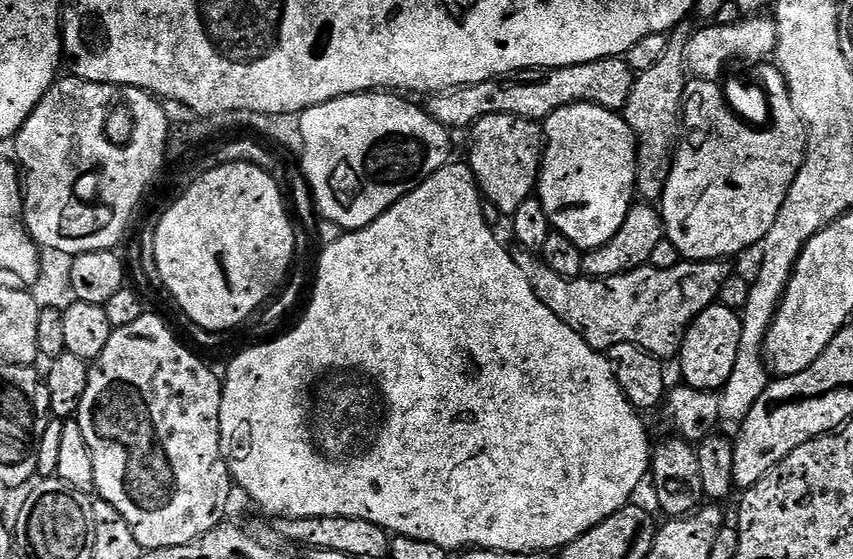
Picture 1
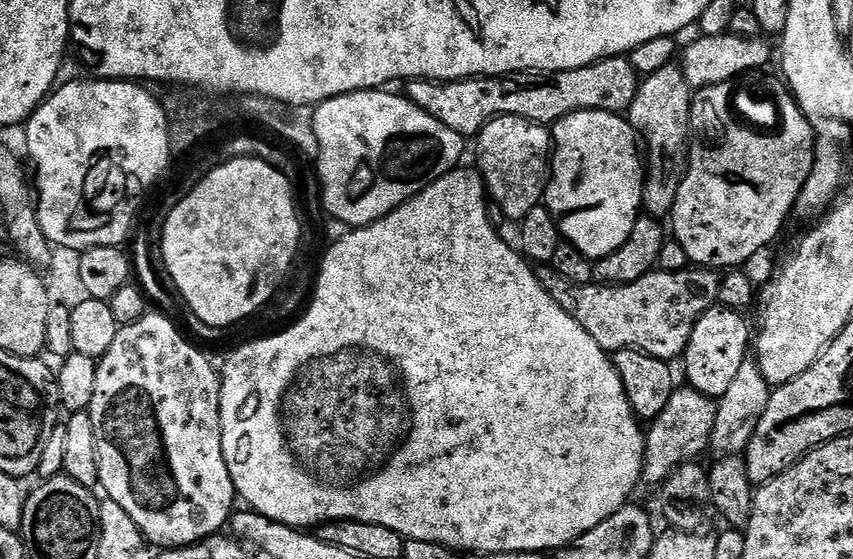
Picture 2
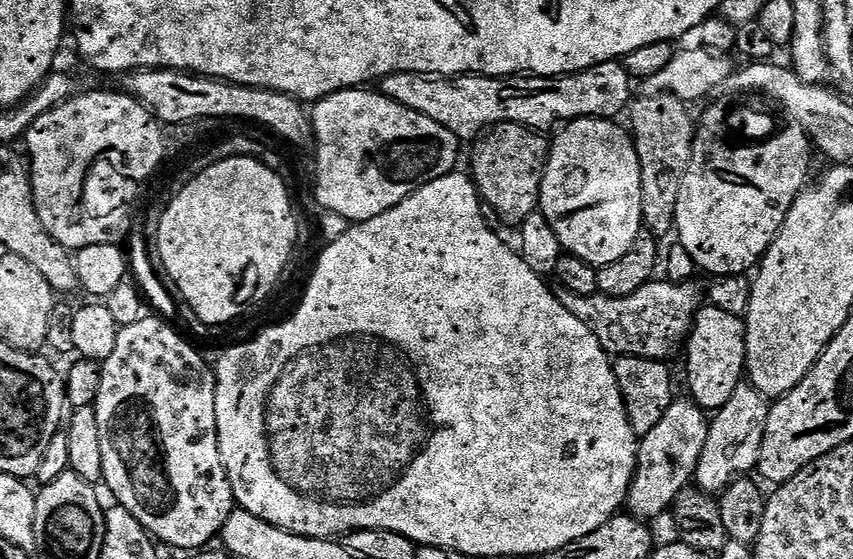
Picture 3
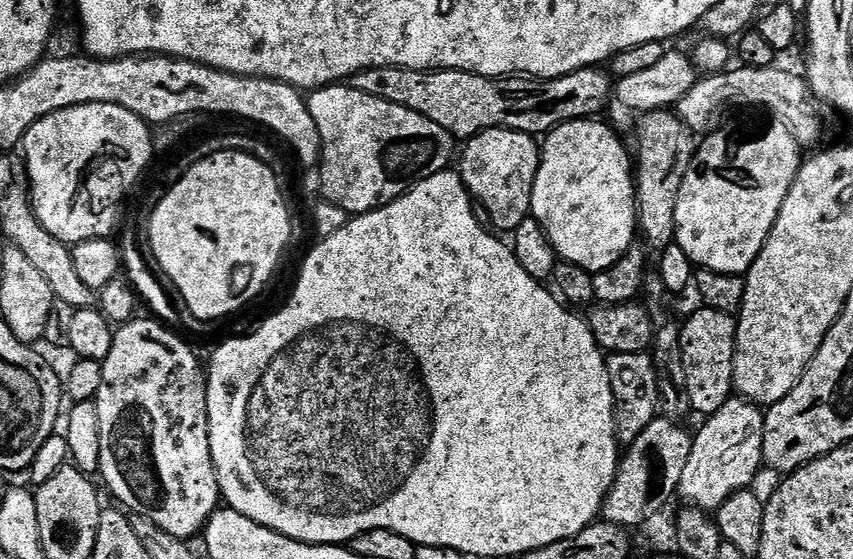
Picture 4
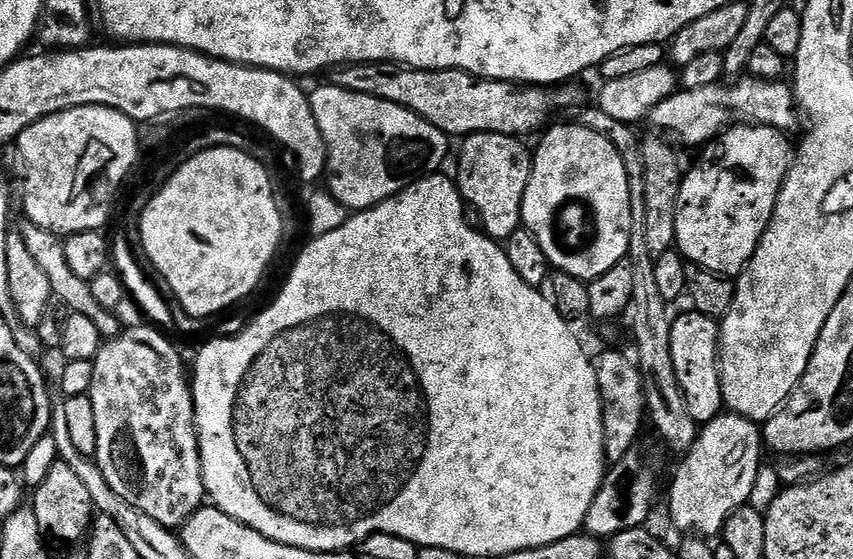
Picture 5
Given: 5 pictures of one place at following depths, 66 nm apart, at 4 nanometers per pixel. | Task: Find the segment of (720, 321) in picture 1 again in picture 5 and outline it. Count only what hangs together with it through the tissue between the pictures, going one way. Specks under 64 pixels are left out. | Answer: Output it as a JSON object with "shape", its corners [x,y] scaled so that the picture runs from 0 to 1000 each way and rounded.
{"shape":[[[805,555],[788,574],[788,637],[803,723],[821,762],[831,758],[850,735],[849,692],[844,682],[844,580],[836,567]]]}

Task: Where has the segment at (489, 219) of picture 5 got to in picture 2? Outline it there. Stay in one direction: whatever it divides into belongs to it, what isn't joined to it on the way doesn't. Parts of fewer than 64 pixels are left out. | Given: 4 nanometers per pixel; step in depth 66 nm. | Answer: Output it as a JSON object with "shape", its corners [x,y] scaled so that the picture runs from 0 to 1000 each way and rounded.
{"shape":[[[581,208],[557,245],[560,306],[567,317],[567,335],[576,363],[591,377],[591,386],[601,397],[613,394],[621,376],[634,370],[638,338],[645,320],[645,288],[647,284],[647,240],[639,224],[627,222],[625,215],[606,208]]]}

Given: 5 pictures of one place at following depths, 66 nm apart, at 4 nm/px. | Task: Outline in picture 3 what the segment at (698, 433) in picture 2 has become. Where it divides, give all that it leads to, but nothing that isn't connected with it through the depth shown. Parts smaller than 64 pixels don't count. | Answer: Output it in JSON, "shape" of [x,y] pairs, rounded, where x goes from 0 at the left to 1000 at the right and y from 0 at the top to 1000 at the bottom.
{"shape":[[[810,712],[789,714],[785,733],[776,741],[776,755],[749,785],[746,803],[746,839],[734,889],[735,914],[746,928],[763,930],[787,907],[788,898],[815,853],[817,823],[830,782],[832,751],[826,732]]]}

